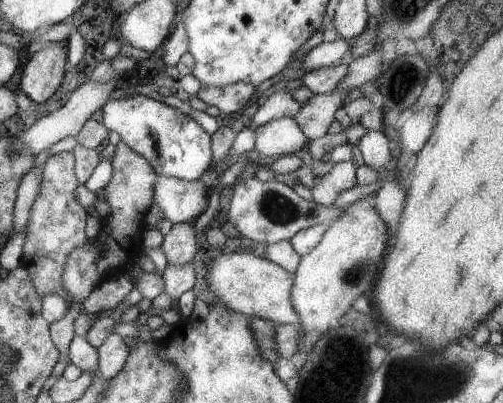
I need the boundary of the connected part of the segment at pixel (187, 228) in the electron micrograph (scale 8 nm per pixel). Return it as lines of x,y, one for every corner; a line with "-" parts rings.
188,221
172,223
170,230
163,235
161,243
166,264
179,265
192,261
196,252
194,236
194,227

